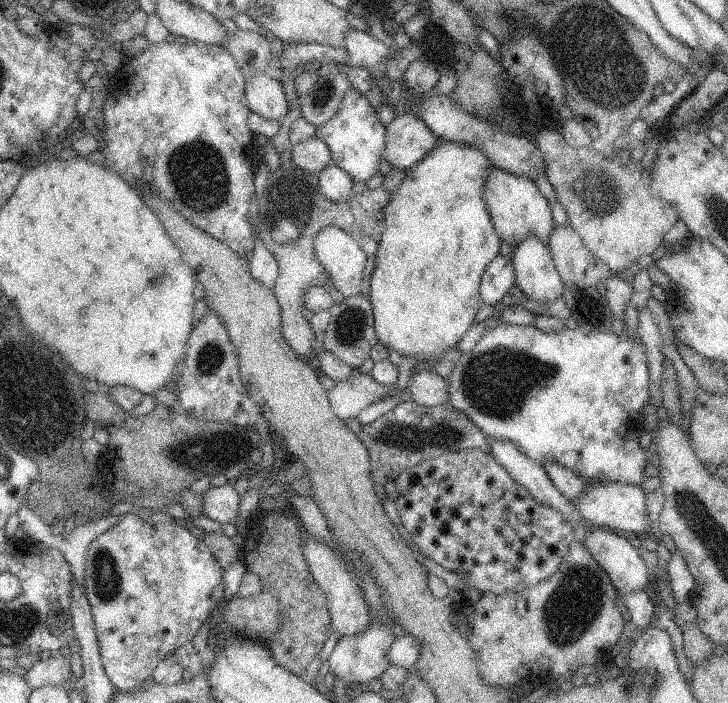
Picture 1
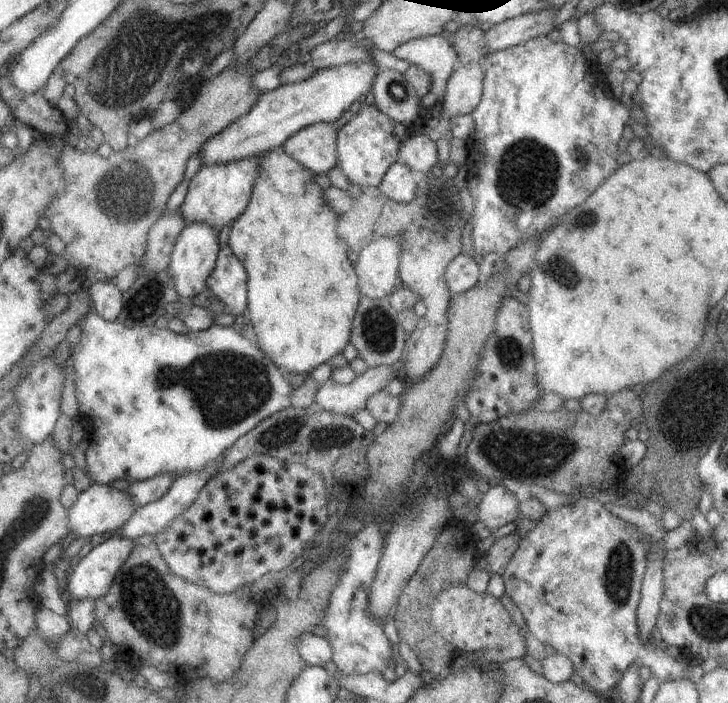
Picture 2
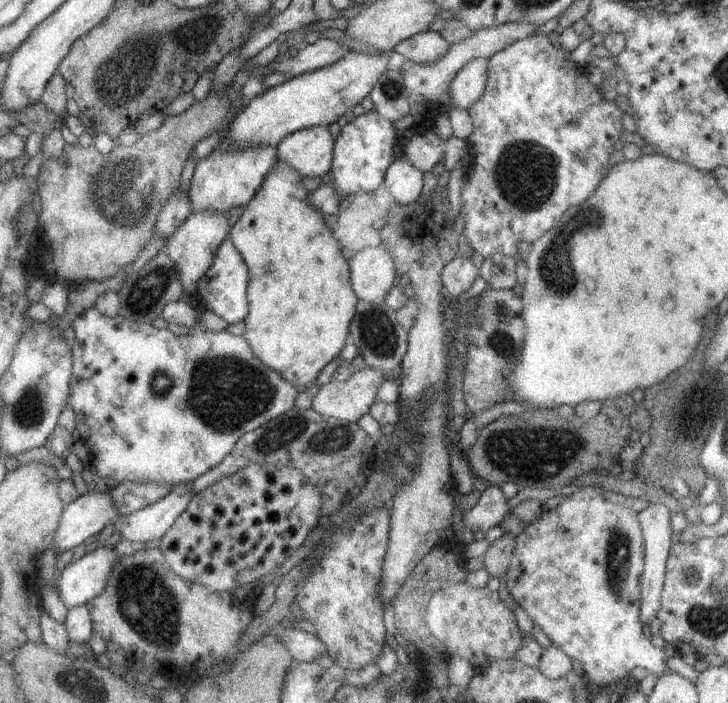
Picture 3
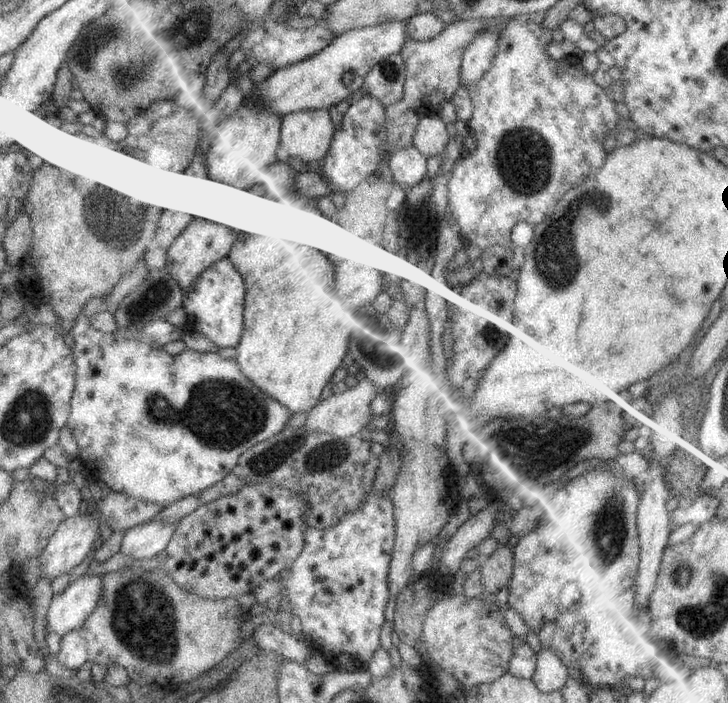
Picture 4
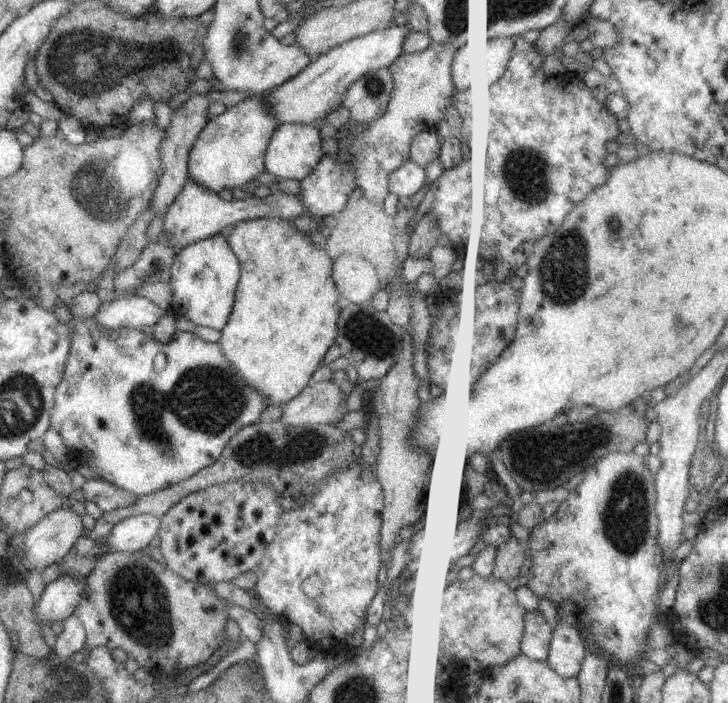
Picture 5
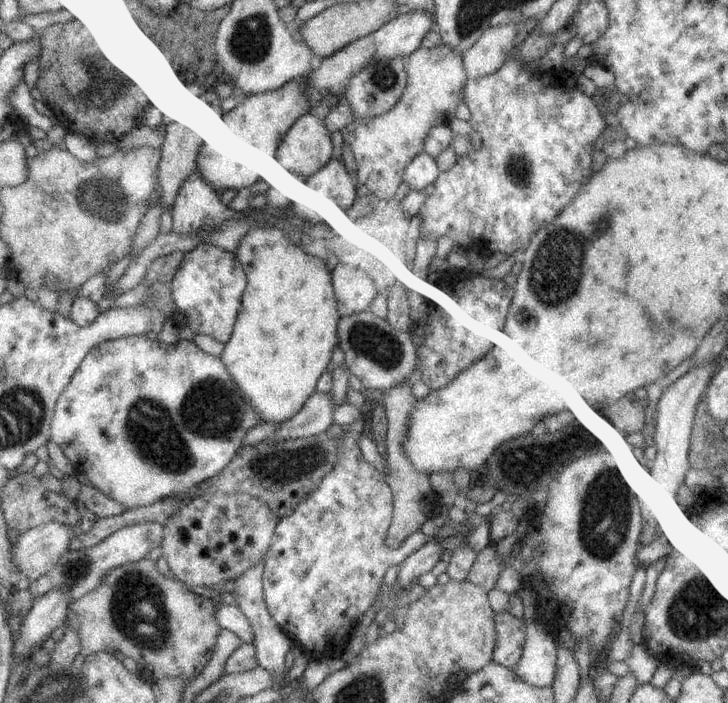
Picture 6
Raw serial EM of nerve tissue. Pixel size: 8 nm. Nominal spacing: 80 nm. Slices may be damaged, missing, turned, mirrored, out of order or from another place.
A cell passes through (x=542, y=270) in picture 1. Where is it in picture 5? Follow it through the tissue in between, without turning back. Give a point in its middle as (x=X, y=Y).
(x=196, y=214)

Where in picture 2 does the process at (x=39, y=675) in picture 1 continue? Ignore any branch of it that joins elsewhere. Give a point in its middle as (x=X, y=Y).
(x=577, y=577)

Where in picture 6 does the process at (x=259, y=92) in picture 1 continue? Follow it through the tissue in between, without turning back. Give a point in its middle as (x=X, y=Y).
(x=484, y=57)

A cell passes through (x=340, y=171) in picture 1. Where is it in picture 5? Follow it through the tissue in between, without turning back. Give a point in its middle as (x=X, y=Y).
(x=407, y=180)

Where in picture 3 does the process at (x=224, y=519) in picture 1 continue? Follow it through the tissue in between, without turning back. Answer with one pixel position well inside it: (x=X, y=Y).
(x=492, y=506)

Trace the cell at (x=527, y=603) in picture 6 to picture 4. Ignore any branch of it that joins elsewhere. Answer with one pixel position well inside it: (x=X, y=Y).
(x=550, y=674)

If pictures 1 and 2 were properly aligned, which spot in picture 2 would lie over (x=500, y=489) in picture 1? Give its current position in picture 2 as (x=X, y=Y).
(x=227, y=489)

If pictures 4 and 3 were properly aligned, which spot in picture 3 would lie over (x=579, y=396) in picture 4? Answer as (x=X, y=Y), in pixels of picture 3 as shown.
(x=584, y=399)

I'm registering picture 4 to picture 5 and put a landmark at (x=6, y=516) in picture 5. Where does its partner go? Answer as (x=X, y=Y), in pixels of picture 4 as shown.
(x=12, y=531)

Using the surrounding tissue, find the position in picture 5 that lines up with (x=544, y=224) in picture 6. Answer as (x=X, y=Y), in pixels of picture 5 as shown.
(x=549, y=229)

